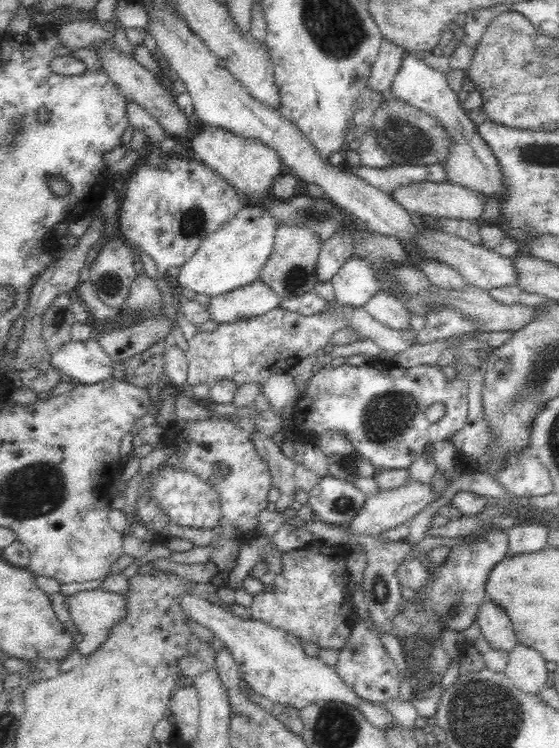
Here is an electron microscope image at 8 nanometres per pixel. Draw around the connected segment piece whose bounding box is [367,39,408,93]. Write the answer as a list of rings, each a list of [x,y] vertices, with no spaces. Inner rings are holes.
[[[383,39],[380,43],[379,55],[372,65],[367,85],[374,91],[380,91],[381,93],[390,88],[407,51],[404,47]]]

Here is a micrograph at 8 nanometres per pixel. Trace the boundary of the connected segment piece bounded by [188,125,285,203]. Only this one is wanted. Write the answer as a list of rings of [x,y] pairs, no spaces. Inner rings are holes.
[[[205,125],[202,132],[195,136],[188,146],[193,150],[197,161],[224,177],[224,180],[234,186],[244,201],[247,198],[245,203],[249,203],[258,195],[271,195],[274,179],[285,172],[274,148],[264,145],[260,139],[236,135],[222,127]]]

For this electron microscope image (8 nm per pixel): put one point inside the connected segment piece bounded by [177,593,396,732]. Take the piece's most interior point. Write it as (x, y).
(271, 661)

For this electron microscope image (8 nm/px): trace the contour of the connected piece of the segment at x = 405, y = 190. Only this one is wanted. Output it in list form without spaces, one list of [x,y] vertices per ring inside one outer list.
[[[424,181],[403,184],[395,188],[390,195],[410,214],[417,214],[423,218],[433,216],[433,218],[450,218],[460,221],[480,220],[480,214],[482,214],[484,204],[488,199],[479,192],[464,188],[461,184],[450,184],[448,181],[441,183]]]

